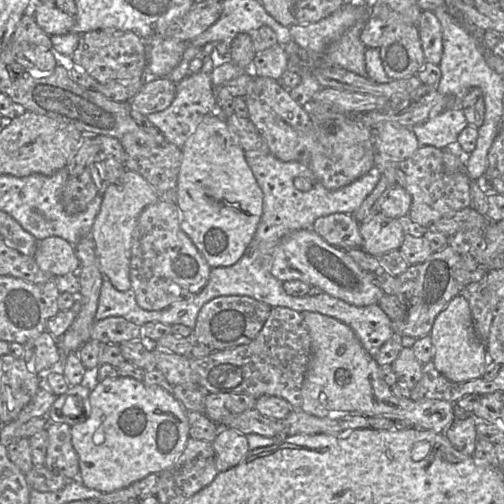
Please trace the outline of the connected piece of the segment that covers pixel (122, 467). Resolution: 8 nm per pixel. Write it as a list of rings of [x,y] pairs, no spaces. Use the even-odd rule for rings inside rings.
[[[131,377],[106,378],[100,381],[89,395],[89,414],[82,423],[71,426],[71,443],[77,453],[79,459],[79,477],[84,486],[90,489],[98,490],[102,493],[111,493],[132,485],[142,480],[150,474],[159,474],[172,466],[180,457],[185,449],[187,440],[189,439],[189,424],[187,419],[187,411],[181,403],[169,392],[159,386],[149,386]]]

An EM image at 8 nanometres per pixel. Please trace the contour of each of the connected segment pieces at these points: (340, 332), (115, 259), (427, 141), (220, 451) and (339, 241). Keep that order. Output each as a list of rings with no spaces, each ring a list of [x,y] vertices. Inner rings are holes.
[[[301,312],[311,338],[311,357],[302,384],[302,411],[316,417],[335,412],[385,417],[408,422],[415,429],[444,432],[455,419],[454,403],[444,400],[414,401],[398,398],[380,376],[380,366],[343,322],[318,312]]]
[[[127,170],[115,184],[109,184],[103,195],[100,211],[92,226],[99,269],[119,291],[131,288],[130,259],[132,251],[133,230],[142,210],[159,200],[152,185],[137,172]]]
[[[450,107],[437,116],[411,127],[420,146],[451,148],[460,132],[469,125],[460,107]]]
[[[218,426],[218,435],[211,443],[219,472],[235,467],[250,450],[246,436],[235,429]]]
[[[334,213],[315,220],[312,230],[329,244],[343,250],[362,248],[360,223],[351,214]]]

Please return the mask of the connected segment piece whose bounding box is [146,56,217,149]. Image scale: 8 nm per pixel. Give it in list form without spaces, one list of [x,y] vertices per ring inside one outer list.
[[[205,56],[201,59],[203,65],[197,73],[189,73],[180,82],[176,83],[175,98],[170,106],[161,112],[146,116],[169,143],[176,145],[180,149],[182,149],[187,139],[195,132],[204,117],[217,112],[217,89],[211,83],[214,62],[210,56]]]

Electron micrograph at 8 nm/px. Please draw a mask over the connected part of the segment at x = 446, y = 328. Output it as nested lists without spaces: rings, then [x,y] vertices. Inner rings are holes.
[[[462,295],[454,297],[437,315],[430,337],[434,348],[432,362],[445,378],[463,383],[482,376],[489,359],[484,342],[475,332],[469,304]]]

